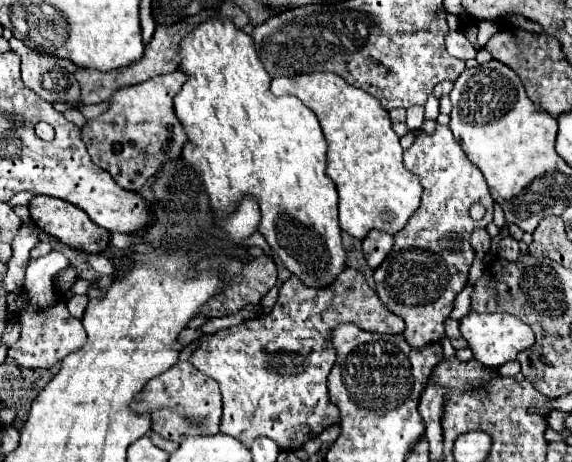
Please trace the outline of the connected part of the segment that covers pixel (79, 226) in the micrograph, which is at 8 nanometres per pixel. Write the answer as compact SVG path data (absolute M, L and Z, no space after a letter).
M33 197L33 201L29 203L29 213L31 213L31 221L45 231L47 235L59 239L63 245L71 247L71 249L79 249L83 253L103 253L109 247L111 241L111 233L99 225L95 225L85 211L81 211L79 207L65 203L63 199L51 199L51 197Z

